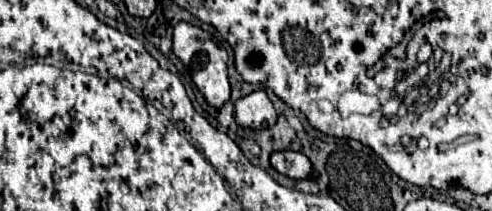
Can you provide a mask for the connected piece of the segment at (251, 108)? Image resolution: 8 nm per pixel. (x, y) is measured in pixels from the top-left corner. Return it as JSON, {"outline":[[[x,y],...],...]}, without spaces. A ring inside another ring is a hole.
{"outline":[[[256,90],[240,98],[234,106],[234,118],[242,128],[270,128],[276,122],[276,110],[264,90]]]}

